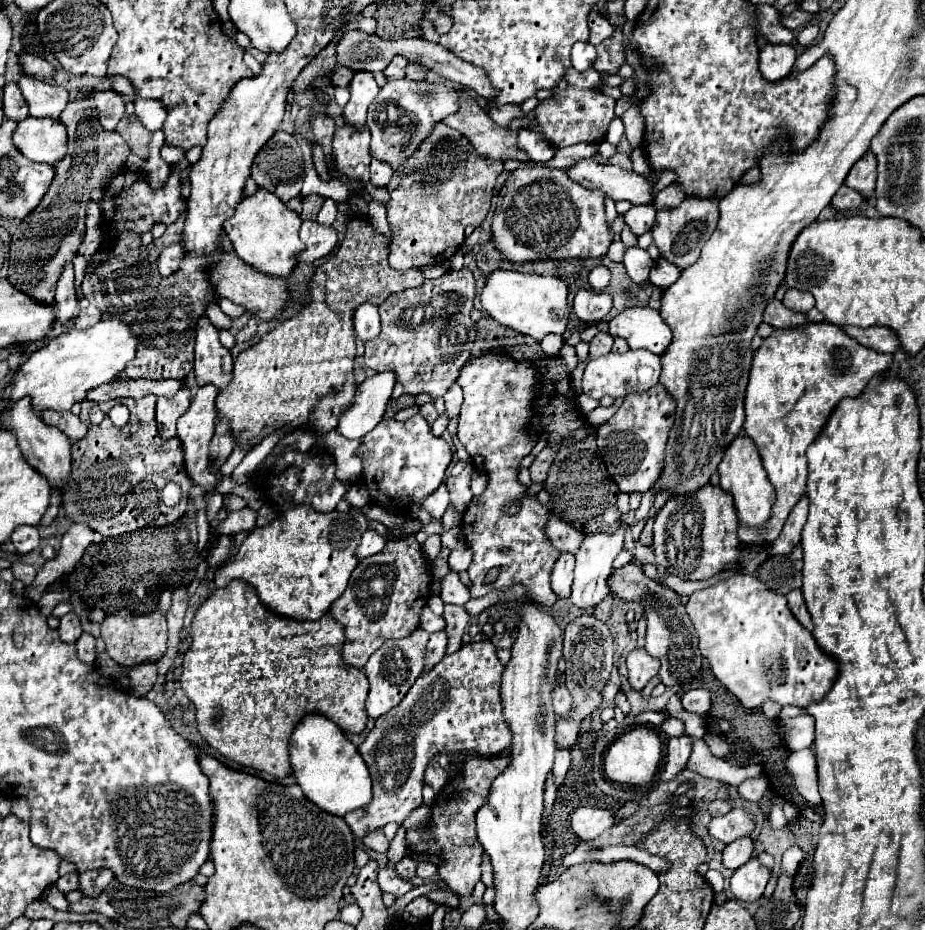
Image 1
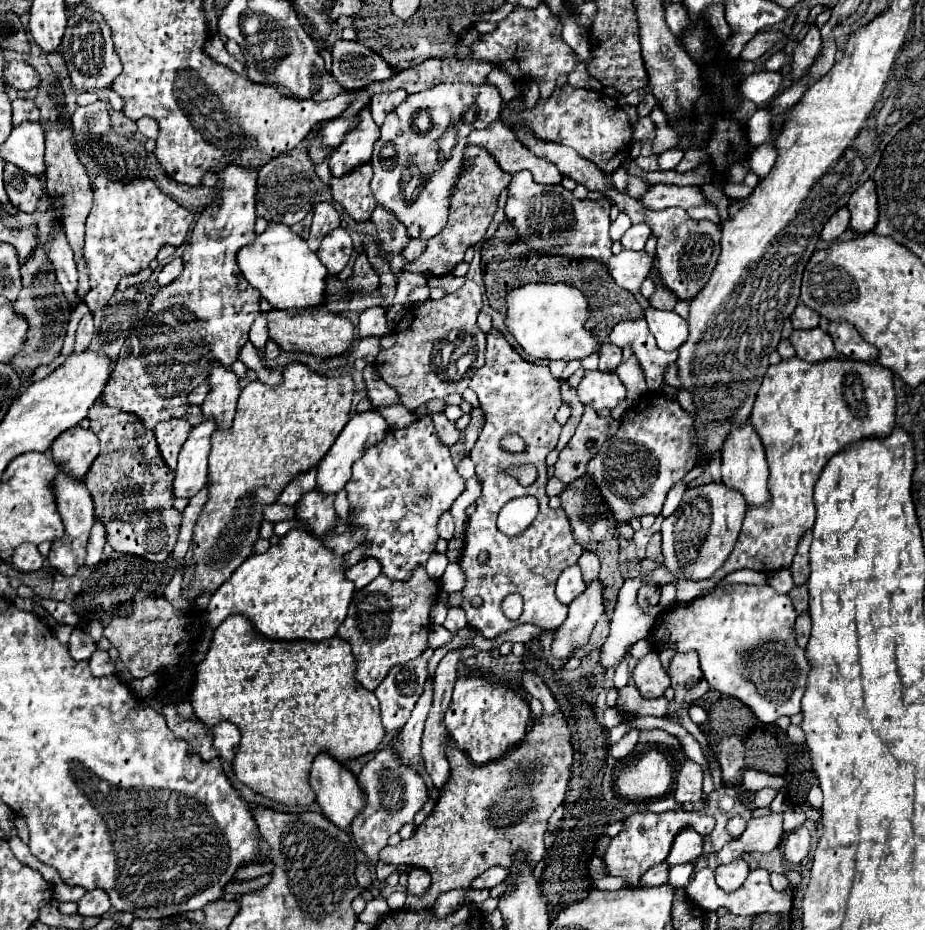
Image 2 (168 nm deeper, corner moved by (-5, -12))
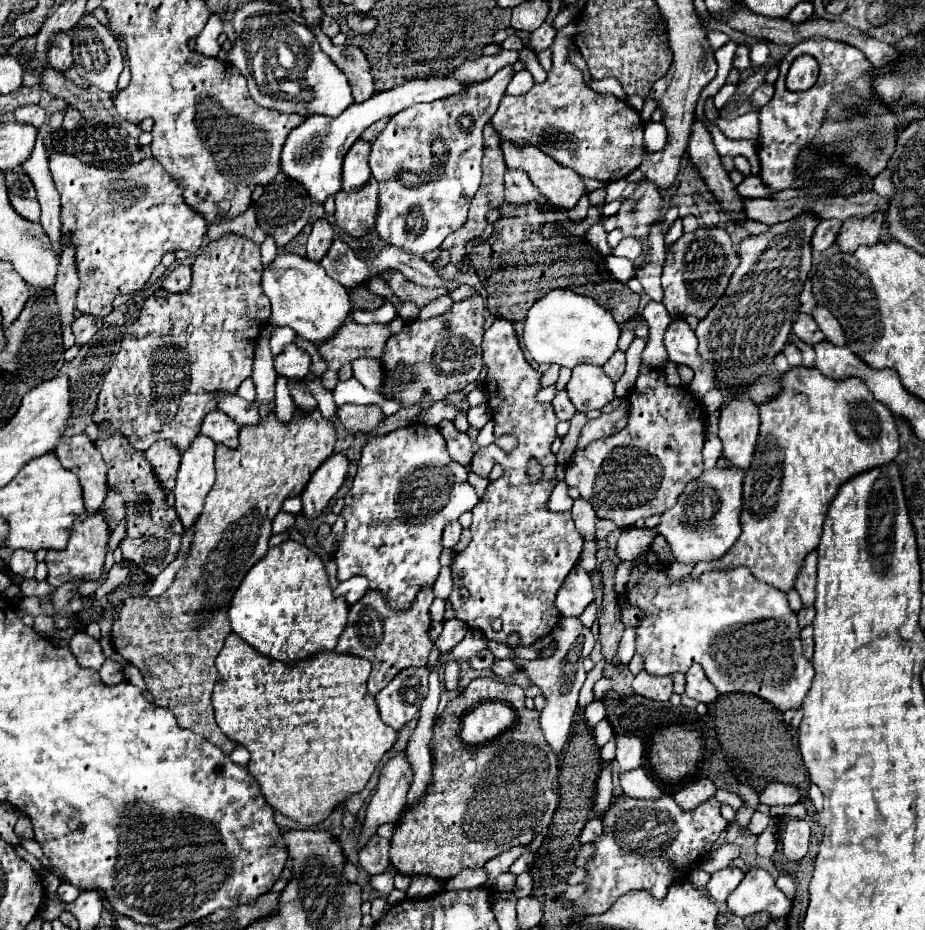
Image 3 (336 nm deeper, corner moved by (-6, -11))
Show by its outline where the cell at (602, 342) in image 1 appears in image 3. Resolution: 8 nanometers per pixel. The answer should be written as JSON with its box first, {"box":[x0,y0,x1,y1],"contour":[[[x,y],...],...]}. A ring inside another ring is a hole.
{"box":[602,350,626,380],"contour":[[[616,350],[616,354],[612,354],[612,358],[602,366],[602,370],[612,378],[612,380],[618,380],[622,376],[626,368],[626,356],[622,350]]]}

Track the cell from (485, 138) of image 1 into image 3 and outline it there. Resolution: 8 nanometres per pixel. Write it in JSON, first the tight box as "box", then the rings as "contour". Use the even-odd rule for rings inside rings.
{"box":[502,140,586,208],"contour":[[[502,140],[502,152],[504,152],[504,162],[508,166],[508,170],[524,170],[528,172],[530,180],[534,182],[534,186],[554,204],[554,206],[560,206],[560,208],[574,208],[576,202],[580,200],[582,194],[586,194],[586,188],[580,180],[580,176],[574,172],[574,170],[568,170],[566,166],[560,166],[554,158],[550,158],[548,154],[536,150],[534,146],[514,146],[514,142],[506,142]]]}

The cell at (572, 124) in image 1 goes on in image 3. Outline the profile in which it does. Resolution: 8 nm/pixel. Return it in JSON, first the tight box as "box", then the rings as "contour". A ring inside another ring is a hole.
{"box":[492,20,644,182],"contour":[[[570,20],[564,28],[556,32],[556,38],[550,46],[552,50],[552,70],[548,72],[548,78],[544,84],[534,84],[526,94],[522,96],[504,96],[500,102],[500,108],[492,116],[492,124],[498,130],[498,134],[518,146],[536,146],[548,156],[552,156],[558,164],[572,168],[580,176],[612,182],[626,178],[632,170],[640,166],[644,160],[644,122],[640,114],[630,108],[626,102],[618,100],[612,94],[598,94],[594,92],[582,78],[582,72],[572,66],[566,58],[568,46],[572,44],[572,38],[576,36],[576,22]]]}

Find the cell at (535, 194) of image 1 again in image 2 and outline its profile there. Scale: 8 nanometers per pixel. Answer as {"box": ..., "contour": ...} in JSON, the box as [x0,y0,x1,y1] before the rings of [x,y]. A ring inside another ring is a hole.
{"box":[505,171,613,263],"contour":[[[529,171],[515,173],[507,187],[505,213],[519,229],[519,239],[545,255],[587,257],[607,263],[613,255],[609,239],[609,209],[609,201],[579,201],[563,185],[539,185],[531,179]]]}

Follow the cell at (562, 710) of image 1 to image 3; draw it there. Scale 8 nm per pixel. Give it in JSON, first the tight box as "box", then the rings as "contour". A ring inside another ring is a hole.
{"box":[492,660,520,678],"contour":[[[496,660],[496,662],[492,664],[492,672],[494,672],[496,676],[500,676],[500,678],[510,678],[510,676],[518,674],[520,670],[516,668],[516,664],[514,664],[512,660]]]}

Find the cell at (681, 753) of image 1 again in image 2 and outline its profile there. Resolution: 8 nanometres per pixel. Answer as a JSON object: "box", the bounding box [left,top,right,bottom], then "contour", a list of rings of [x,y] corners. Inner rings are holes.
{"box":[675,761,703,803],"contour":[[[685,761],[677,777],[675,793],[677,803],[697,803],[703,799],[703,769],[693,761]]]}

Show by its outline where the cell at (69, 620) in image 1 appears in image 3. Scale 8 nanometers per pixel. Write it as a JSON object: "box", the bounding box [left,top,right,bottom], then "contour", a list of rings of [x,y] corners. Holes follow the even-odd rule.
{"box":[70,632,104,670],"contour":[[[76,632],[70,640],[70,650],[76,656],[80,666],[100,670],[100,666],[104,662],[104,652],[96,638],[88,636],[86,632]]]}

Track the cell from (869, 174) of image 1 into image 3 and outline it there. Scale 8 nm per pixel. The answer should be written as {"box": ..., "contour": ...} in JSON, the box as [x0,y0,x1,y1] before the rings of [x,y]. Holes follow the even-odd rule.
{"box":[838,214,884,252],"contour":[[[868,214],[868,218],[850,218],[842,224],[838,244],[842,252],[854,252],[858,246],[872,246],[880,240],[884,214]]]}

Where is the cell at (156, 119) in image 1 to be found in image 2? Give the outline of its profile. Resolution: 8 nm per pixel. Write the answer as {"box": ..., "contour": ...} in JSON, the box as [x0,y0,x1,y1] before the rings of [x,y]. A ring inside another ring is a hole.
{"box":[137,117,159,139],"contour":[[[147,117],[139,119],[139,121],[137,121],[137,127],[139,127],[139,131],[141,131],[141,133],[143,133],[147,139],[155,139],[155,135],[159,133],[157,123],[155,123],[153,119],[147,119]]]}

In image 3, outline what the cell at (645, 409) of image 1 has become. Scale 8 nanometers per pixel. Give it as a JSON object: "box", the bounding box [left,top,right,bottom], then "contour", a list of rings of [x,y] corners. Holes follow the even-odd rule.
{"box":[564,366,704,528],"contour":[[[642,366],[628,402],[630,416],[626,428],[614,436],[588,444],[584,450],[576,450],[564,476],[564,482],[578,488],[580,496],[592,504],[598,518],[608,518],[616,522],[618,528],[634,526],[636,520],[648,518],[652,514],[664,514],[676,504],[684,486],[702,474],[700,450],[704,446],[704,412],[700,402],[688,394],[684,386],[672,388],[666,384],[664,370]]]}

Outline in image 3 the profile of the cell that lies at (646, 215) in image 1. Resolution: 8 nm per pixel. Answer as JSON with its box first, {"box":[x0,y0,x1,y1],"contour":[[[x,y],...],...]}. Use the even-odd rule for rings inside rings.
{"box":[614,238,642,260],"contour":[[[622,238],[620,244],[614,250],[616,256],[624,256],[630,260],[636,260],[642,254],[642,246],[640,246],[640,238]]]}

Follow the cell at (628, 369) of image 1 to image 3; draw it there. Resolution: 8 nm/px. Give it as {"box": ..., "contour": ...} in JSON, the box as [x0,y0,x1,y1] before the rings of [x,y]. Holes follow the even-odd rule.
{"box":[566,364,614,412],"contour":[[[580,364],[572,368],[572,378],[566,384],[568,396],[574,402],[576,410],[588,412],[588,410],[600,410],[608,402],[614,400],[614,380],[604,374],[598,366]]]}

